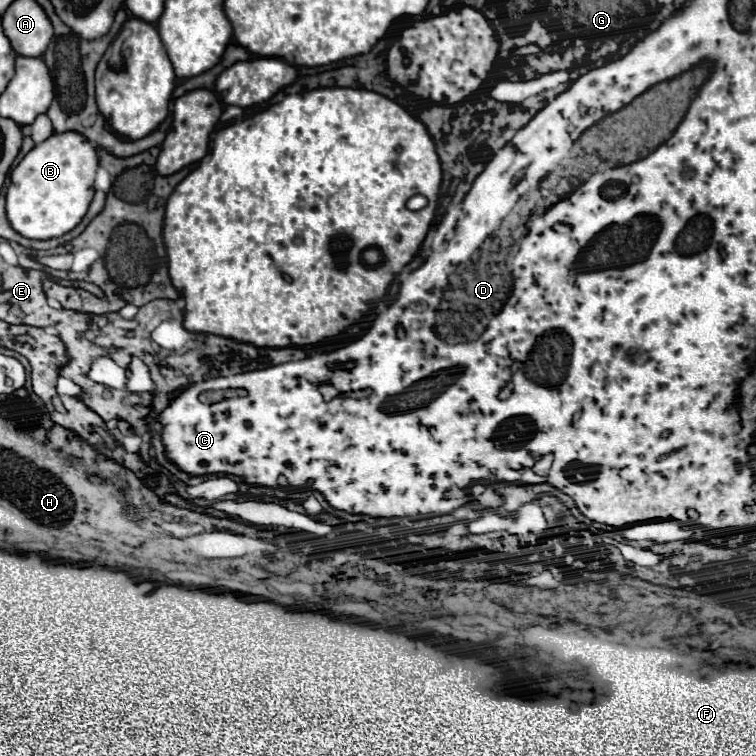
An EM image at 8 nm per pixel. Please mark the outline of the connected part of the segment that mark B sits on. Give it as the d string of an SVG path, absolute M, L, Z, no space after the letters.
M74 131L54 133L44 143L36 145L10 173L10 185L6 189L6 215L14 231L26 239L54 239L72 231L88 211L94 197L94 177L98 169L98 155L86 137Z

